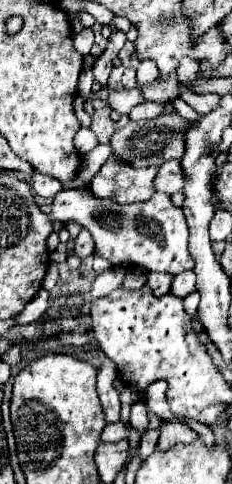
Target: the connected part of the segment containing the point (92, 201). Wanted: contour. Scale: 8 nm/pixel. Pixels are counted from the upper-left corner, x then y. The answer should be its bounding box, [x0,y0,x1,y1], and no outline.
[49,190,193,274]

